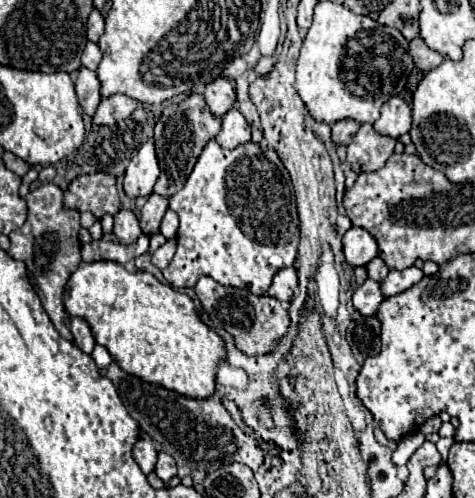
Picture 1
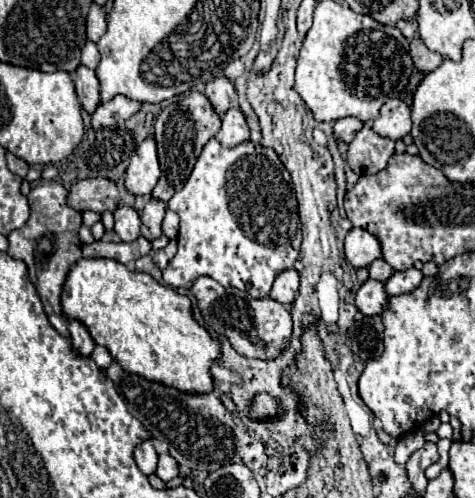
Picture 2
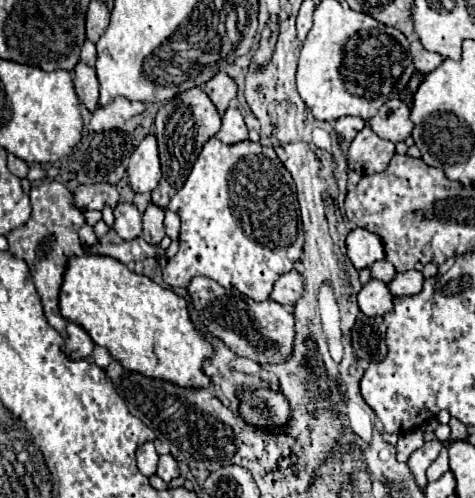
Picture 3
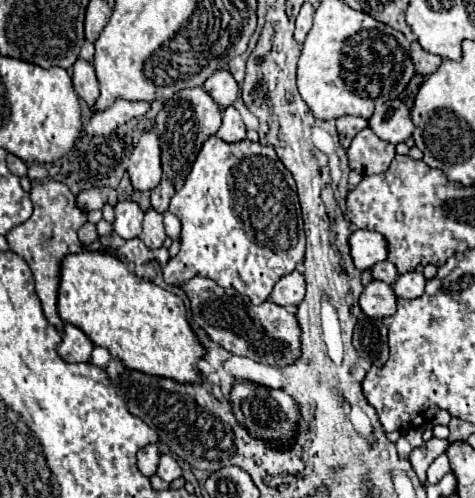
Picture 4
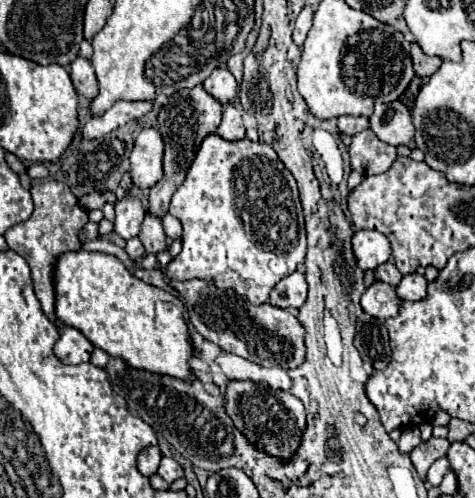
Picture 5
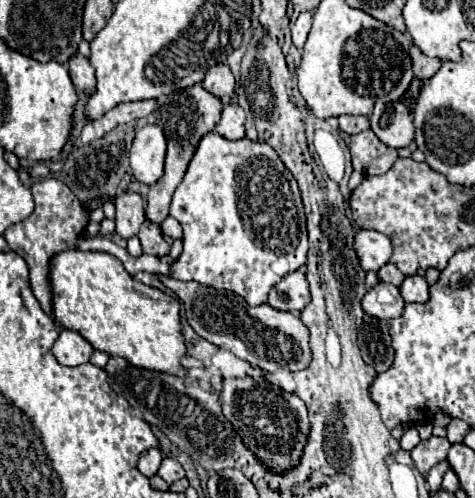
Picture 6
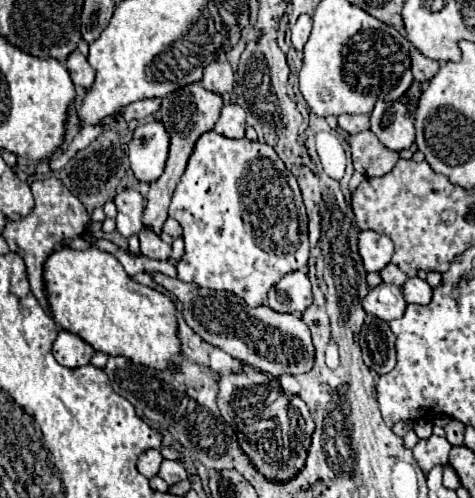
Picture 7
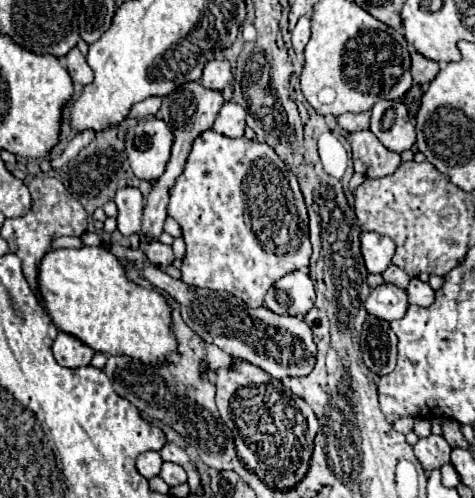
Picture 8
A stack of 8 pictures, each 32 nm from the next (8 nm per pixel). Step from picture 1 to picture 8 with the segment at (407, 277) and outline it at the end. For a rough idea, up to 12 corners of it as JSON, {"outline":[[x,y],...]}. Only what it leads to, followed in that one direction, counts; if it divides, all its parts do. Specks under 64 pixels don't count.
{"outline":[[418,278],[410,280],[408,292],[410,304],[432,306],[436,300],[430,284]]}

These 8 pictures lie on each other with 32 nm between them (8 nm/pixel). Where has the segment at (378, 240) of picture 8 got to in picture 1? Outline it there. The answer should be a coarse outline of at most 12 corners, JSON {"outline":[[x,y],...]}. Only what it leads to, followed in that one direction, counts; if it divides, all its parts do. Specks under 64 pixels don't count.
{"outline":[[352,226],[344,234],[344,256],[366,266],[380,256],[376,238]]}

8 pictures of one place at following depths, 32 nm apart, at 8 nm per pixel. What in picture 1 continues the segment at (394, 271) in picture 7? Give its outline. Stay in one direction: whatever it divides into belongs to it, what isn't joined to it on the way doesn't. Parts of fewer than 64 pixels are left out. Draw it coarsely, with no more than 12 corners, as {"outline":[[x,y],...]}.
{"outline":[[382,258],[372,260],[366,266],[368,276],[376,282],[388,276],[390,268]]}

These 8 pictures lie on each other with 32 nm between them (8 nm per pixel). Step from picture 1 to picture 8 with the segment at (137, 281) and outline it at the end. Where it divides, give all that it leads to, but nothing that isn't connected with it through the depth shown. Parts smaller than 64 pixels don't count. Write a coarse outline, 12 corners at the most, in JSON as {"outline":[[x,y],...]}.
{"outline":[[106,248],[46,252],[38,294],[96,352],[162,364],[168,302]]}

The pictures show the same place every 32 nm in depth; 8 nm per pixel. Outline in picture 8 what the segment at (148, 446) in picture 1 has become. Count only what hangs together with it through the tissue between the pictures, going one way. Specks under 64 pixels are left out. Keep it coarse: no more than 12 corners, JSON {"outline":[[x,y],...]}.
{"outline":[[148,450],[138,456],[136,468],[150,480],[160,474],[162,458]]}

